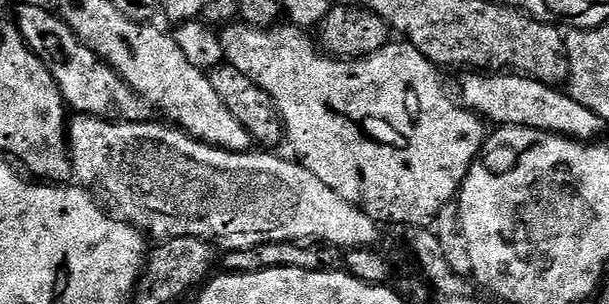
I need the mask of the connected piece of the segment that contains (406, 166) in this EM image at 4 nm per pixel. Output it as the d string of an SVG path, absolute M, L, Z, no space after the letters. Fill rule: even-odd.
M243 22L233 23L225 27L219 33L220 41L224 47L224 59L233 68L237 68L242 74L251 78L253 84L263 88L268 93L271 100L276 101L276 108L280 111L280 119L284 122L284 134L287 143L292 143L295 159L314 178L319 178L321 182L326 182L334 194L346 198L354 206L358 206L371 220L379 222L381 225L404 224L403 226L428 226L436 219L436 215L444 209L445 204L453 203L457 199L458 193L464 179L468 176L468 171L472 168L477 156L481 155L486 144L485 121L477 116L470 108L465 108L463 103L455 95L448 93L448 88L444 85L441 69L435 64L431 64L413 44L407 42L389 42L382 50L378 50L369 56L362 56L359 60L349 60L347 58L329 58L327 55L318 53L318 44L312 40L307 31L295 26L273 26L267 30L253 28Z

